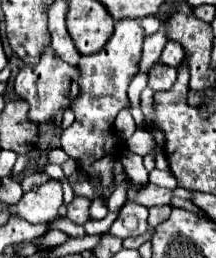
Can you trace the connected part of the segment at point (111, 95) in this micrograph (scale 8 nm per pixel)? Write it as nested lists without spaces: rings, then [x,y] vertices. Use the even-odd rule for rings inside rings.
[[[121,18],[115,22],[113,38],[107,42],[105,50],[97,54],[81,56],[81,82],[79,96],[73,100],[71,110],[75,110],[75,122],[63,130],[61,148],[77,160],[79,168],[87,176],[101,176],[103,186],[109,186],[113,180],[113,160],[123,156],[125,144],[115,136],[113,122],[121,108],[129,106],[127,86],[137,74],[137,62],[141,60],[141,46],[145,32],[135,18]]]

